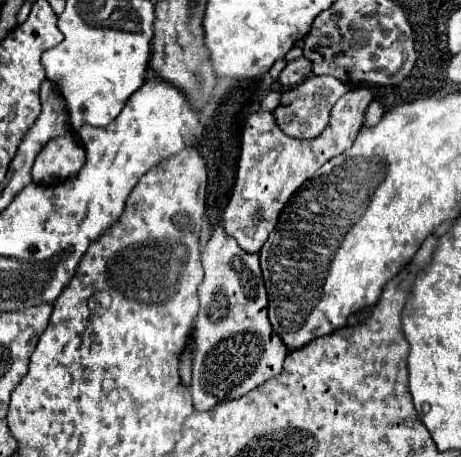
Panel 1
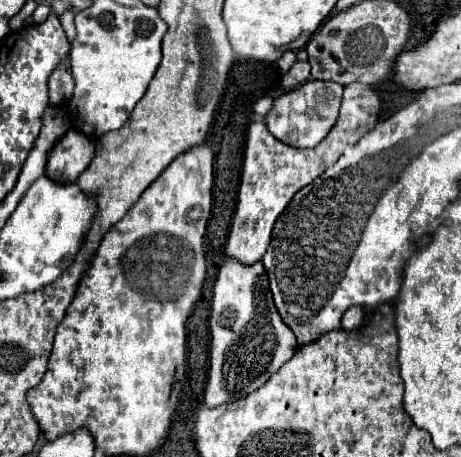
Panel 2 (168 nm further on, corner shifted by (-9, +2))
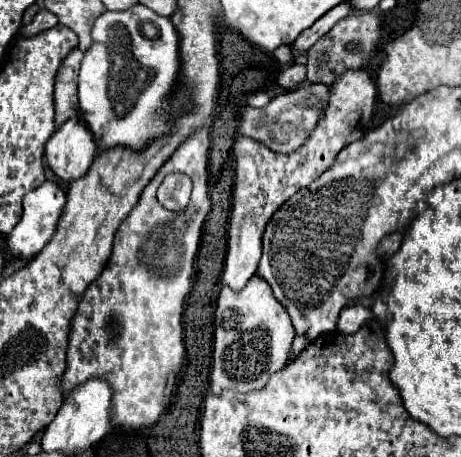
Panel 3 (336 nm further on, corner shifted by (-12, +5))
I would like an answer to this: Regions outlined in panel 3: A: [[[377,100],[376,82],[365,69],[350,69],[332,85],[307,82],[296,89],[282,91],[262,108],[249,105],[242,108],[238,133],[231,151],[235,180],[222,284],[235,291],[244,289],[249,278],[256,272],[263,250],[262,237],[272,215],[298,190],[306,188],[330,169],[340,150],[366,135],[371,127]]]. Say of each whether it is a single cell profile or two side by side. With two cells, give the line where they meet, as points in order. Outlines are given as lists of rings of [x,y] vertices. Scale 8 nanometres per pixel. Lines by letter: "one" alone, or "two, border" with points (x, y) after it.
A: two, border (331, 85), (323, 116), (305, 142), (295, 150), (279, 152), (254, 137), (238, 133)

